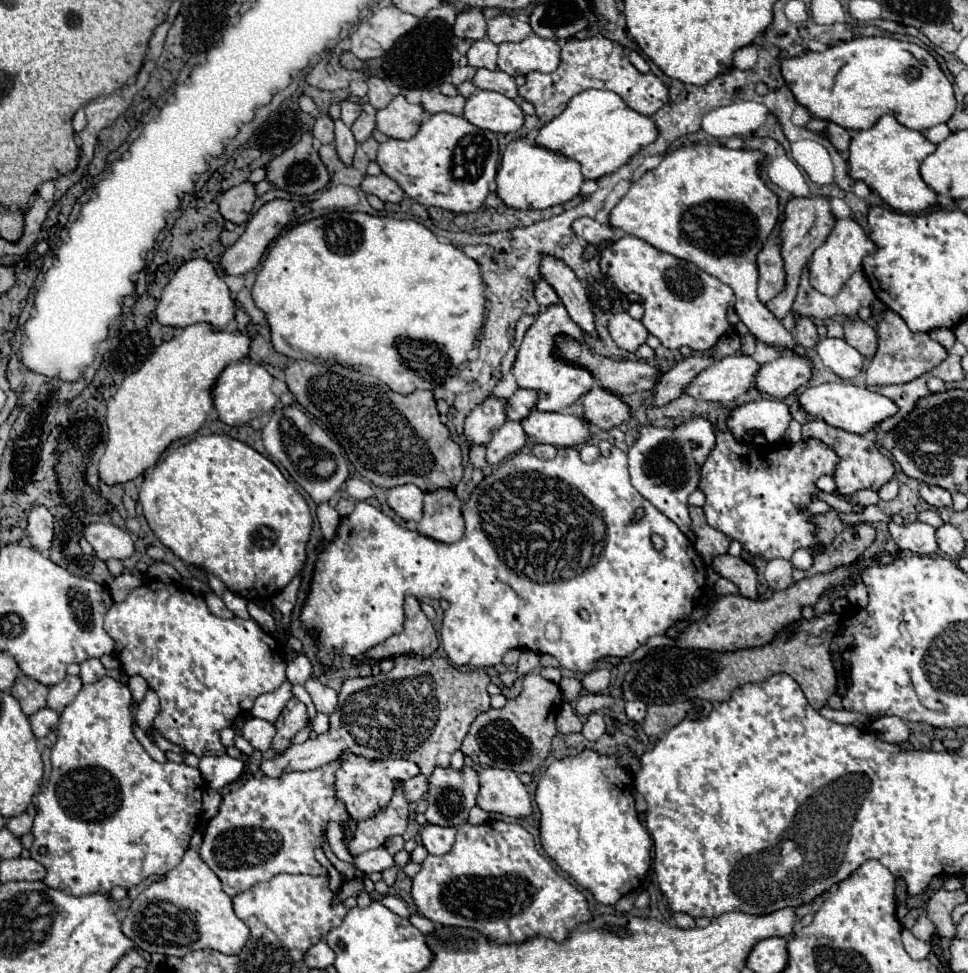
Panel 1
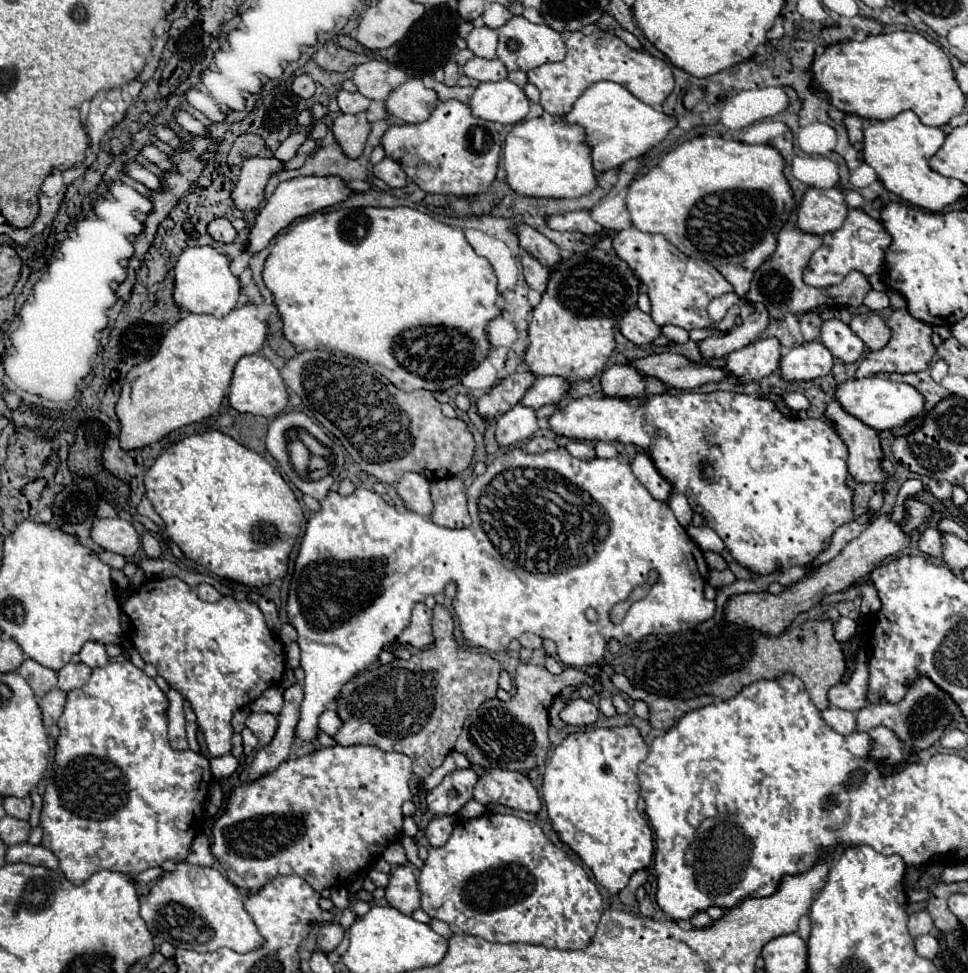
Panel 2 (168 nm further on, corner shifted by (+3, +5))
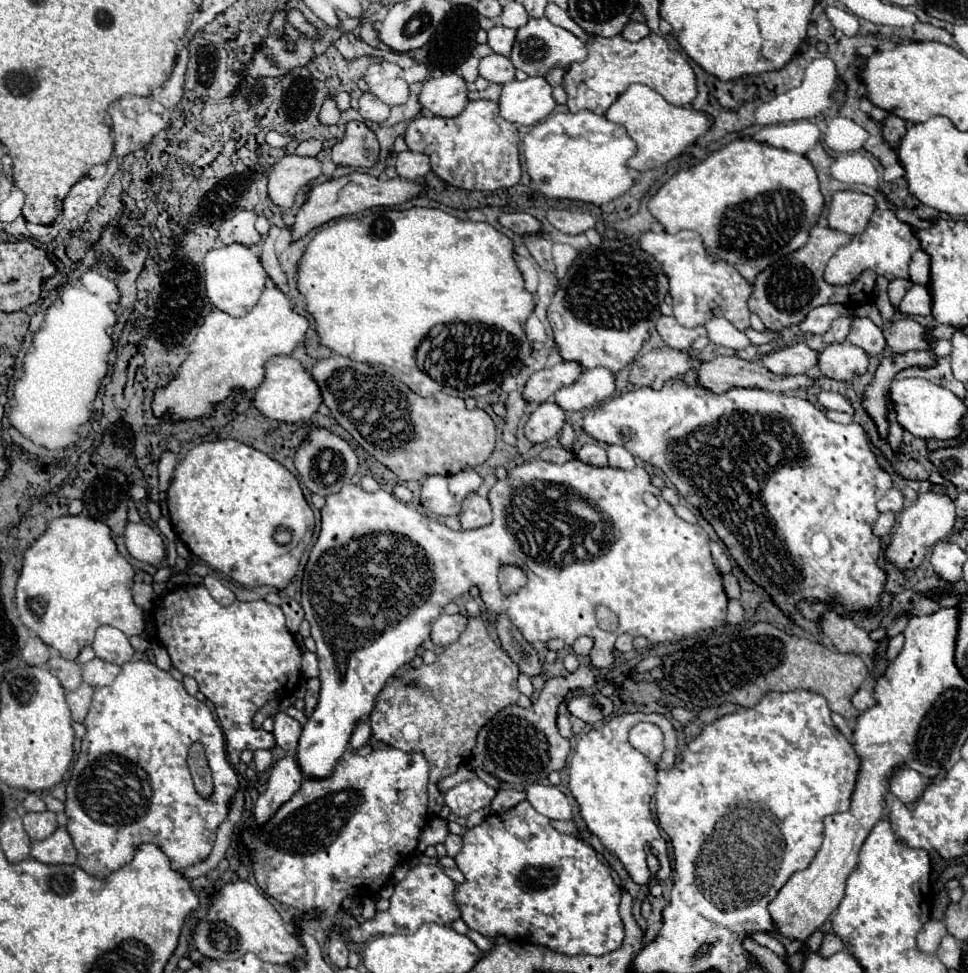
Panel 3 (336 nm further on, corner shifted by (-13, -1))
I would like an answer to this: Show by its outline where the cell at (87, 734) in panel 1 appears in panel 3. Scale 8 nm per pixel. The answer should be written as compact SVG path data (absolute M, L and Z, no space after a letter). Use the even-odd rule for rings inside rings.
M132 659L122 665L122 671L112 685L94 689L94 699L84 723L88 733L82 739L82 751L66 787L66 829L78 851L76 863L94 877L108 877L132 861L140 843L158 845L170 857L172 869L176 871L204 861L212 851L216 829L226 819L240 786L236 772L226 759L224 735L210 707L188 695L182 681L176 681L168 671L158 669L156 663L148 659ZM196 741L204 745L214 777L214 795L210 799L202 799L196 793L186 763L188 747Z

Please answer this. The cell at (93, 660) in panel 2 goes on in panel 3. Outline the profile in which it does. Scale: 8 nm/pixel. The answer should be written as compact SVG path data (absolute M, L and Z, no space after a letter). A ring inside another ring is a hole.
M102 625L96 631L92 649L96 651L96 657L116 663L116 665L124 665L136 655L136 649L130 645L128 637L120 629L110 627L110 625Z

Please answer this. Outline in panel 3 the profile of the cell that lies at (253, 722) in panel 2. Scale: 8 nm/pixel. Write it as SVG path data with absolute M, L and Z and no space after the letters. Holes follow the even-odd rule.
M276 713L274 715L274 737L276 737L276 745L280 749L284 749L288 755L292 755L298 747L298 739L302 733L302 725L292 719L286 713Z

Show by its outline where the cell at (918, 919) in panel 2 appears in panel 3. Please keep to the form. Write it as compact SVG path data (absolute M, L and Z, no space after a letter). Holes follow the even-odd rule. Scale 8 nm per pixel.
M934 919L926 921L918 933L918 949L922 953L936 953L938 945L946 933L948 931L946 931L944 921L934 921Z

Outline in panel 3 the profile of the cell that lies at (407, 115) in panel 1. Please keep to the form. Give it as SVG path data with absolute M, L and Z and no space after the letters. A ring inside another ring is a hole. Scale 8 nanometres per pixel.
M456 73L428 79L422 87L420 103L432 115L456 117L468 105L468 83Z

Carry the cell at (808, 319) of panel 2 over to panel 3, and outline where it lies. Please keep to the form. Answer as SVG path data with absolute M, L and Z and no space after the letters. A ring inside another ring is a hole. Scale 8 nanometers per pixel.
M838 317L832 327L828 329L828 333L824 335L824 343L840 343L846 341L848 333L850 333L850 325L852 325L852 317Z

